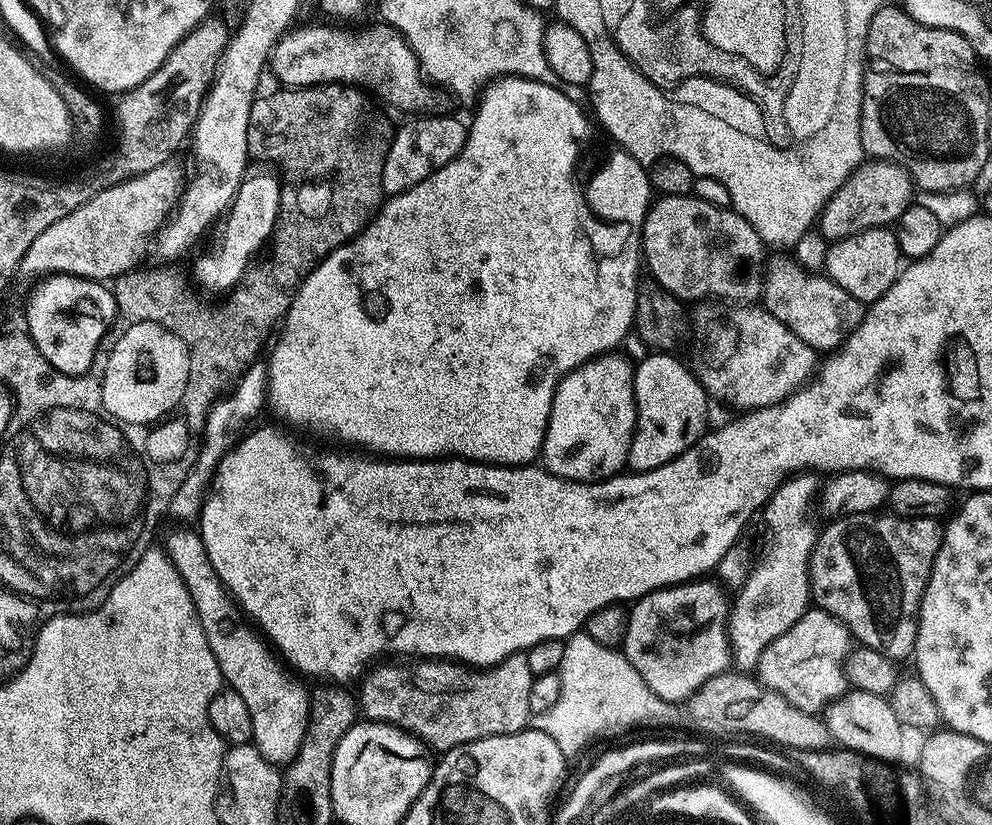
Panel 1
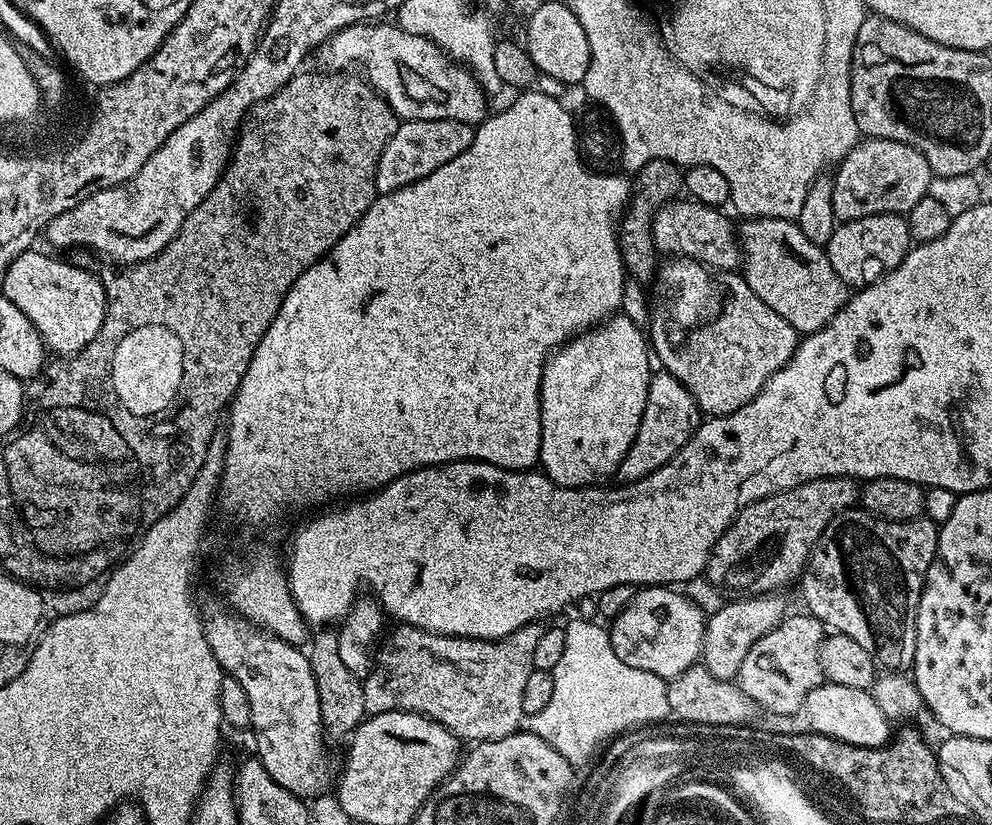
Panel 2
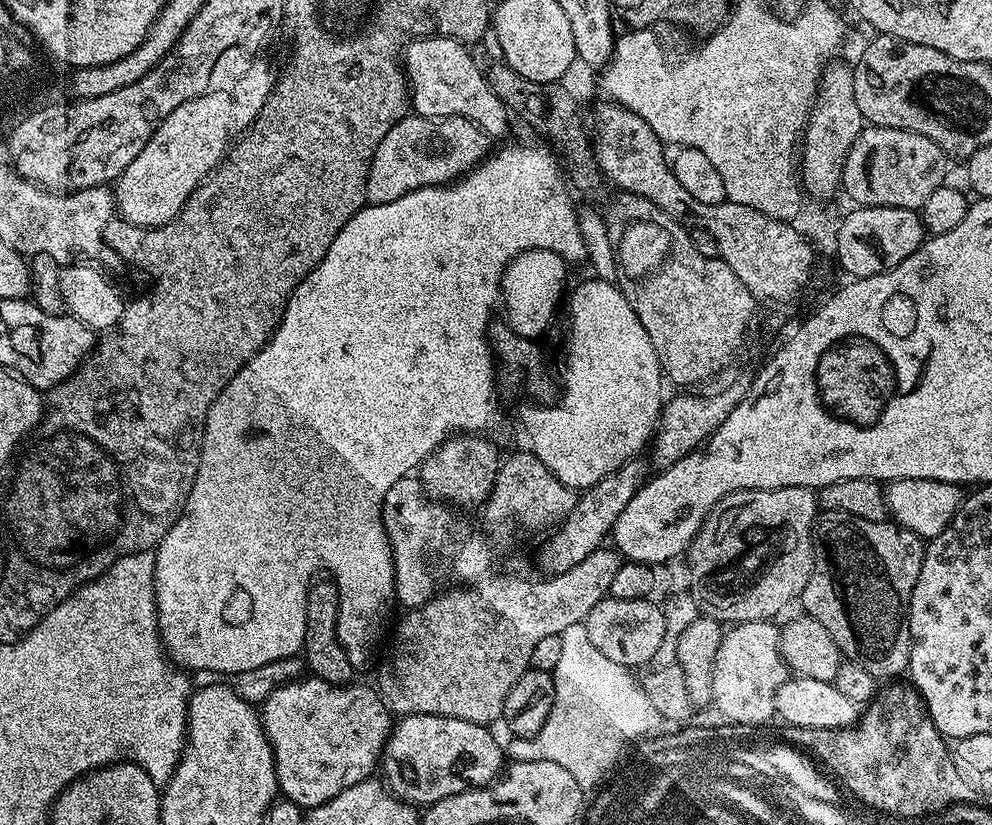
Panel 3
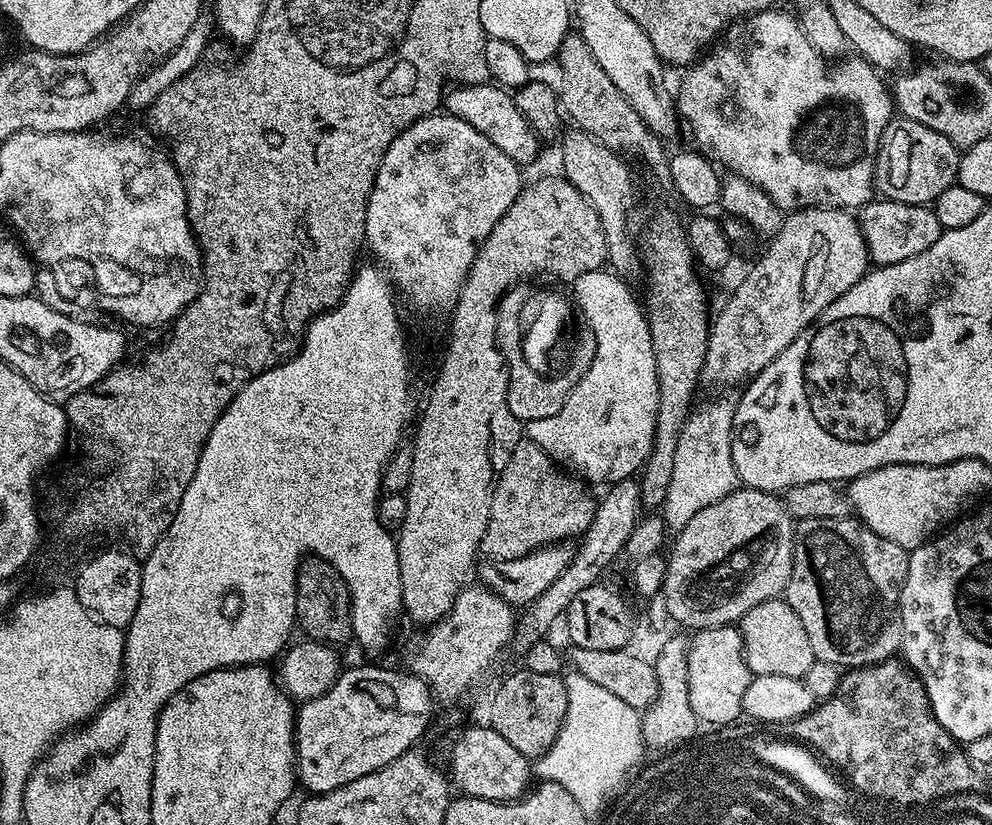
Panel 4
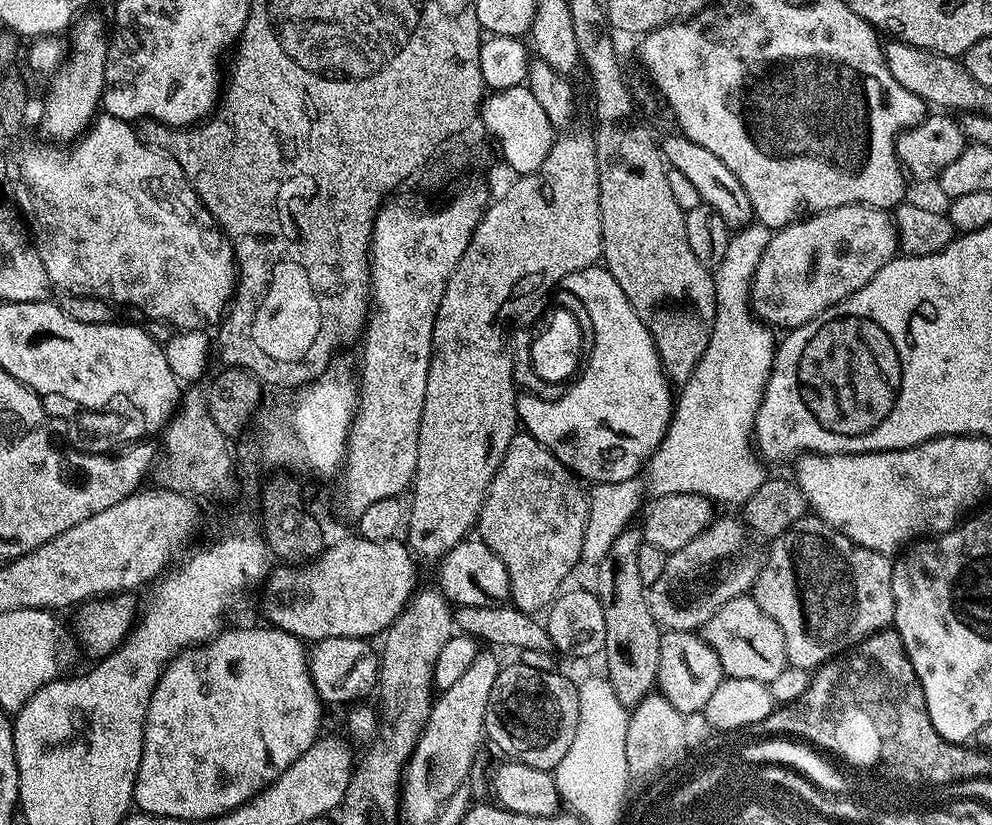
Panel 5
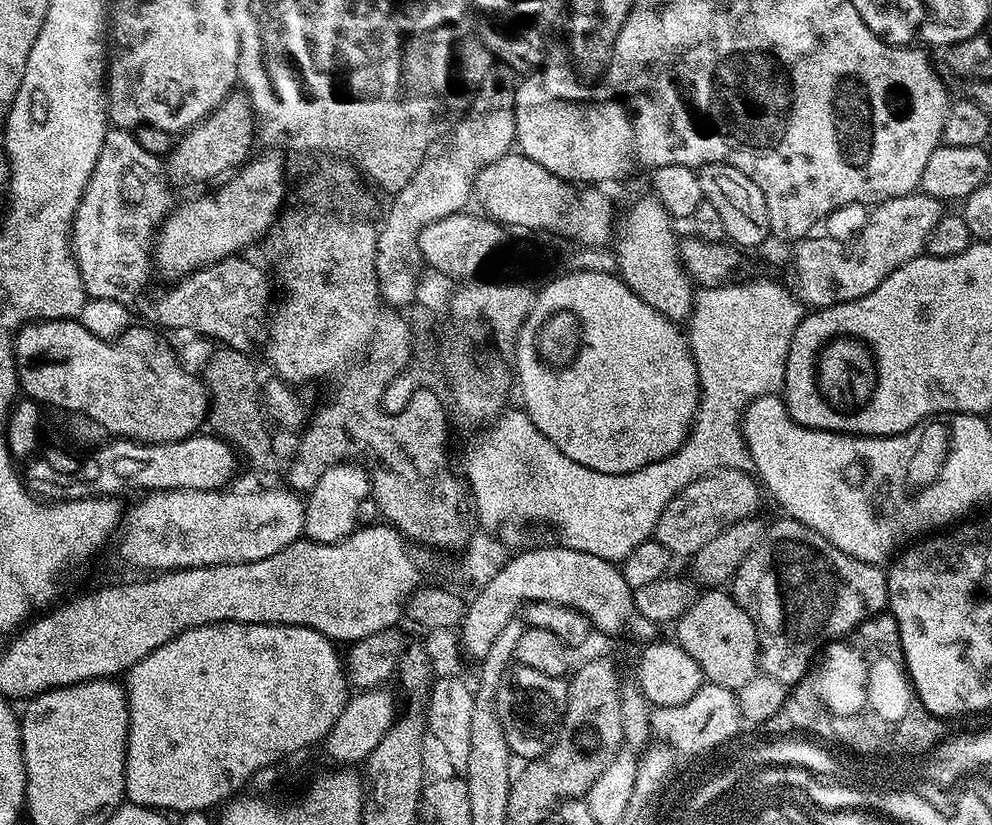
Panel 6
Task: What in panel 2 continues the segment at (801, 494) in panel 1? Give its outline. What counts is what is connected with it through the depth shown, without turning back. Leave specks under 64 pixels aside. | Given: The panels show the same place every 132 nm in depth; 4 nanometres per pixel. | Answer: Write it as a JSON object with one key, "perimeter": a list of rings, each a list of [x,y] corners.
{"perimeter":[[[765,592],[762,596],[732,598],[704,621],[704,641],[700,655],[702,663],[714,678],[735,681],[740,674],[740,663],[748,648],[763,632],[780,625],[786,615],[783,595]]]}

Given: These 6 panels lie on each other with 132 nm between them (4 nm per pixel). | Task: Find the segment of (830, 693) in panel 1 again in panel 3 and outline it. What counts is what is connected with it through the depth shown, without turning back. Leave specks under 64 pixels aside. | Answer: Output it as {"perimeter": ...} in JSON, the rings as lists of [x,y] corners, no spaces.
{"perimeter":[[[747,620],[741,624],[732,624],[721,635],[716,658],[712,662],[713,690],[711,703],[730,724],[767,725],[776,711],[776,691],[789,679],[790,669],[780,653],[780,628],[772,620]]]}

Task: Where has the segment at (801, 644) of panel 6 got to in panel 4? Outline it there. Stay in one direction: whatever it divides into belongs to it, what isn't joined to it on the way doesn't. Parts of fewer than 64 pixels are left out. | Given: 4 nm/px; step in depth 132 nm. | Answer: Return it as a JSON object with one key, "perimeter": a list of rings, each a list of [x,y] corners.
{"perimeter":[[[843,516],[842,518],[810,518],[799,521],[795,525],[794,550],[792,551],[792,573],[788,579],[788,585],[784,587],[783,599],[787,600],[789,606],[794,610],[806,630],[806,638],[810,640],[810,650],[817,660],[825,660],[831,664],[838,664],[848,670],[867,668],[869,664],[880,664],[883,660],[893,659],[901,651],[904,643],[902,634],[902,622],[900,621],[900,591],[906,578],[908,569],[909,549],[898,546],[898,542],[890,542],[890,538],[882,538],[874,534],[859,519]]]}

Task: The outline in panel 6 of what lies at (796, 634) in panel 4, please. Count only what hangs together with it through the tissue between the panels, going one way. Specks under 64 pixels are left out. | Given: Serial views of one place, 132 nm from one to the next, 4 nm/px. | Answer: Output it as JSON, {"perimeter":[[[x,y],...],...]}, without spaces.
{"perimeter":[[[701,591],[696,599],[693,600],[691,606],[675,620],[675,628],[675,643],[680,644],[682,650],[686,650],[686,654],[690,654],[690,658],[694,658],[694,662],[698,662],[698,666],[702,670],[707,683],[739,690],[742,686],[746,686],[746,682],[750,682],[750,678],[754,678],[758,674],[758,665],[760,663],[760,634],[758,625],[752,613],[747,612],[733,598],[731,591]]]}

